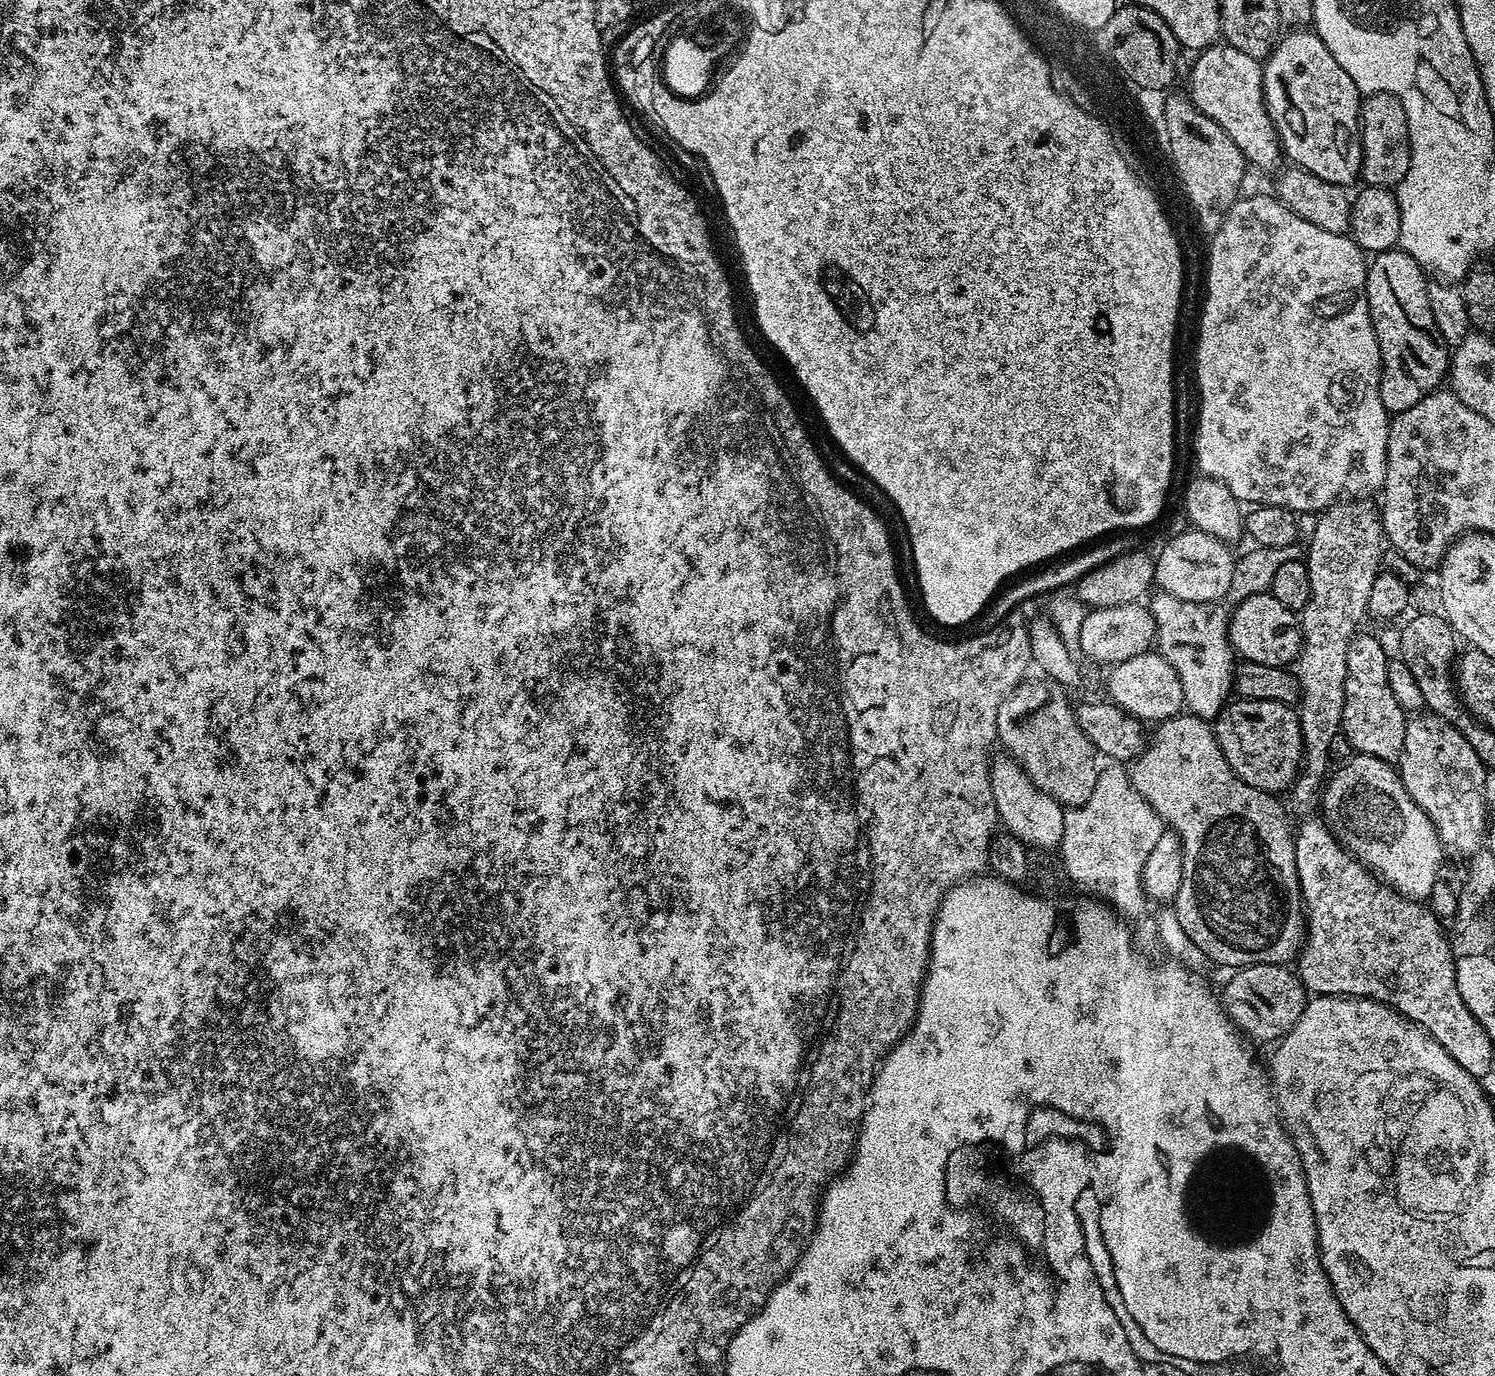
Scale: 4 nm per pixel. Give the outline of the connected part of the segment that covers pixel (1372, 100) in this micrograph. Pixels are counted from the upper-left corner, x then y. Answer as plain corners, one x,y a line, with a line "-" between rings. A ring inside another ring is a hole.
1370,92
1360,101
1360,141
1362,166
1360,180
1370,188
1395,189
1410,175
1410,130
1402,102
1389,92

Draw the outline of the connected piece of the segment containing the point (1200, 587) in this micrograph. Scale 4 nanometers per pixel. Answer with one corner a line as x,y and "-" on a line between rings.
1197,530
1180,532
1155,557
1155,587
1161,592
1174,594
1174,598
1186,598
1186,602
1223,601
1230,590
1236,560
1231,547
1216,537

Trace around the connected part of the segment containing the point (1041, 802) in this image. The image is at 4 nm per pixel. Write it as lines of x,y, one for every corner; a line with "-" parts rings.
1009,756
991,761
991,790
994,794
999,821
1010,834
1029,847
1054,850
1060,845
1062,830
1065,829
1065,809
1056,800
1045,795
1034,786
1031,778
1019,763

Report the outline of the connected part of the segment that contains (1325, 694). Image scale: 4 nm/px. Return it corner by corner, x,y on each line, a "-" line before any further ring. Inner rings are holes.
1360,498
1357,504
1337,502
1324,509
1315,517
1316,529
1312,532
1312,541
1306,545
1306,563
1310,574
1310,598
1304,611
1299,613
1302,643
1300,654
1294,664
1296,679
1300,681
1300,702
1298,715
1300,717
1300,733
1304,743
1304,758
1300,765
1300,775
1287,789
1287,807
1291,815
1297,818
1308,818
1321,805
1322,785
1329,775
1328,763
1333,763
1331,742
1341,735
1342,706
1344,705
1344,687
1346,686
1346,656
1350,650
1350,642
1358,634
1356,628
1360,619
1365,619
1370,598
1370,586
1374,586
1374,578
1382,571
1380,559
1386,549
1386,537
1381,513
1371,504
1371,499

